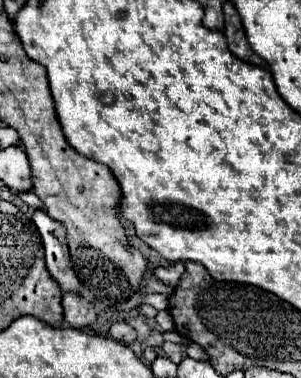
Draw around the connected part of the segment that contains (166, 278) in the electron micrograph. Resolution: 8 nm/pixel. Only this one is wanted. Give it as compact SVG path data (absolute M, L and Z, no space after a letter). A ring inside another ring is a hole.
M174 262L174 264L166 266L166 268L158 266L158 268L154 270L156 278L160 278L160 280L162 280L166 286L170 286L170 288L174 288L174 286L178 284L182 272L184 272L184 262Z

